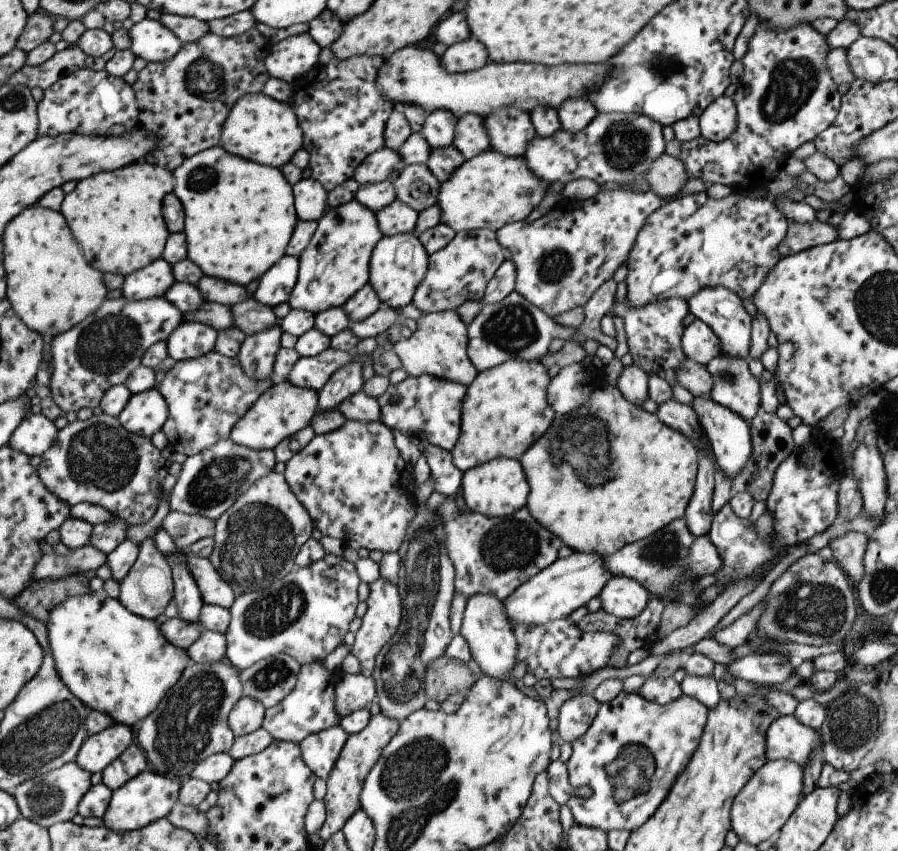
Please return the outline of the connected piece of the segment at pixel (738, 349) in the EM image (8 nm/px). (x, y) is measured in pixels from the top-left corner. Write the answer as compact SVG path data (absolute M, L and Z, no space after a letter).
M703 287L686 300L688 312L704 322L716 334L721 357L745 359L750 347L750 322L752 318L743 309L741 299L725 287Z

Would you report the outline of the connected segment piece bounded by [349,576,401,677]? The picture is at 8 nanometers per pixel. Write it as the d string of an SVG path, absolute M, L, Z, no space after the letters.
M377 577L368 584L369 593L366 599L366 611L361 619L360 627L355 632L354 641L349 648L350 653L358 660L361 674L371 677L375 666L375 656L382 646L393 636L401 618L401 599L396 585L383 577Z

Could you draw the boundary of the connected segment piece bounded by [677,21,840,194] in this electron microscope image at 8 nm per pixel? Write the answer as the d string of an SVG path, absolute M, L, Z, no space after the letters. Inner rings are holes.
M797 23L788 30L765 29L765 25L757 25L747 42L747 50L741 59L743 73L736 83L732 101L736 106L736 129L721 142L705 140L699 136L681 143L677 156L685 167L688 178L699 178L707 185L723 184L736 192L752 194L761 186L766 187L773 178L775 170L781 167L786 156L792 154L801 144L812 141L817 134L823 132L834 120L840 105L840 96L836 84L826 67L826 56L831 50L826 35L817 33L808 23ZM765 168L765 182L759 183Z

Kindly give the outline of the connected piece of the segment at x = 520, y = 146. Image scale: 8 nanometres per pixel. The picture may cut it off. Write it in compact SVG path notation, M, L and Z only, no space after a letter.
M514 106L499 107L483 120L490 148L505 156L521 157L535 136L529 113Z

